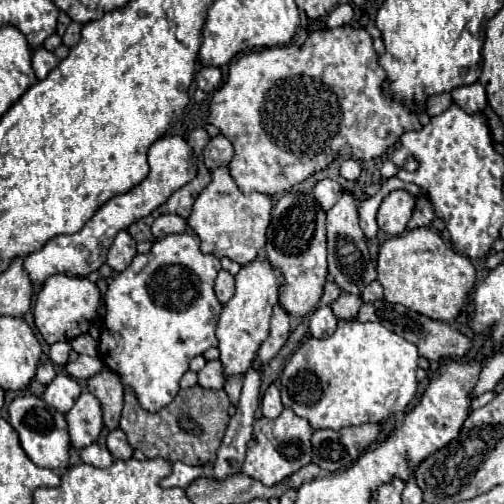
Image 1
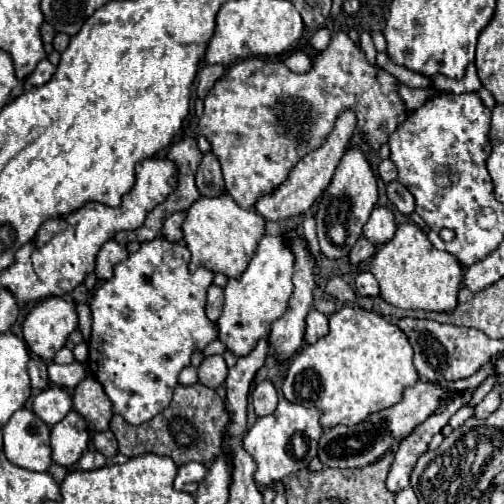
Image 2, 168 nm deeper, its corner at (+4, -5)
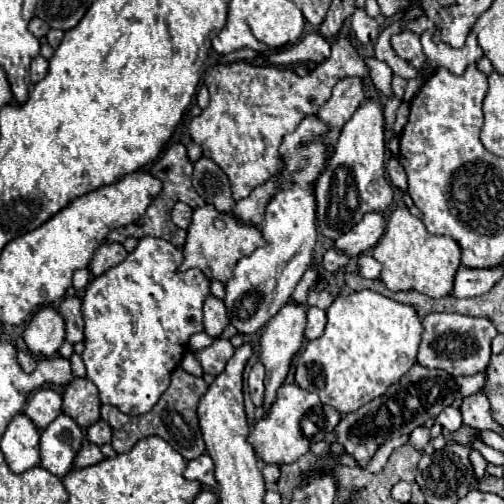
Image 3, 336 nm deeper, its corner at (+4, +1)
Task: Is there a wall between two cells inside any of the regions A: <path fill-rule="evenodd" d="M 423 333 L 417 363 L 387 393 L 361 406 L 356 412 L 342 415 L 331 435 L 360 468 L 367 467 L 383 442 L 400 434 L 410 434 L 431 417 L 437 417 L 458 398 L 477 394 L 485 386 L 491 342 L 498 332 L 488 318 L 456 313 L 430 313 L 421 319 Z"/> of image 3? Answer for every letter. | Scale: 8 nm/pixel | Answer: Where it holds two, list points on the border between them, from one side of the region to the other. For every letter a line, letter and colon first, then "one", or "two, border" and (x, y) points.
A: two, border (417, 363), (425, 367), (439, 368), (452, 375), (470, 375), (477, 371), (485, 371)

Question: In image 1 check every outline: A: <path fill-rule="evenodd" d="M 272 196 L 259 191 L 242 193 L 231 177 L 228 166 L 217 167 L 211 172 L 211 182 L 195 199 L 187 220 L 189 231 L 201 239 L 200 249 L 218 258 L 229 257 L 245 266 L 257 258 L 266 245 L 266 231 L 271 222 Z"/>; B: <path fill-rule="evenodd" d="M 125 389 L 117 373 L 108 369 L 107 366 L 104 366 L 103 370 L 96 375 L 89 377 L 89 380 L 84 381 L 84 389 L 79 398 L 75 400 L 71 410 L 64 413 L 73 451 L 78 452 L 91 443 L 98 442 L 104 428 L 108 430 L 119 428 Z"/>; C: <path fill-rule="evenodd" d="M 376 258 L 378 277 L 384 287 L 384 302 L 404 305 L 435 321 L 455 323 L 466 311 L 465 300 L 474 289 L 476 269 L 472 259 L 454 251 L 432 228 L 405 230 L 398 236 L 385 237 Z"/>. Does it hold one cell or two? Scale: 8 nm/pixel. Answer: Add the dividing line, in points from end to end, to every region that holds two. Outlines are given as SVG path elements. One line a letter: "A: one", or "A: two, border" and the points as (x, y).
A: one
B: two, border (84, 388), (100, 402), (104, 427)
C: one

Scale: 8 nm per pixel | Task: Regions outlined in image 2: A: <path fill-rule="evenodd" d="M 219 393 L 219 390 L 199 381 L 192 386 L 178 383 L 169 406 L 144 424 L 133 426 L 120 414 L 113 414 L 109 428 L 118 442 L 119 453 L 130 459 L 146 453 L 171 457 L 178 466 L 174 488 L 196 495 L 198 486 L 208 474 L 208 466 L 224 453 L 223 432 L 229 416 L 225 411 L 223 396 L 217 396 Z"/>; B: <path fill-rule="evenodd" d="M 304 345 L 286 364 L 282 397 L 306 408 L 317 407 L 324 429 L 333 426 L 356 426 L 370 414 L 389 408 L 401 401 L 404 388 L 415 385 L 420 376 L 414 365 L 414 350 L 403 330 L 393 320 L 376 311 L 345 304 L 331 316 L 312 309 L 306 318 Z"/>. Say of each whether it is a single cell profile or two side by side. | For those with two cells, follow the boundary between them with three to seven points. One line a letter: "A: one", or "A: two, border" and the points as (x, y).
A: two, border (207, 466), (198, 461), (189, 461), (178, 467)
B: two, border (328, 316), (328, 331), (326, 334), (319, 337), (313, 343), (305, 344)

